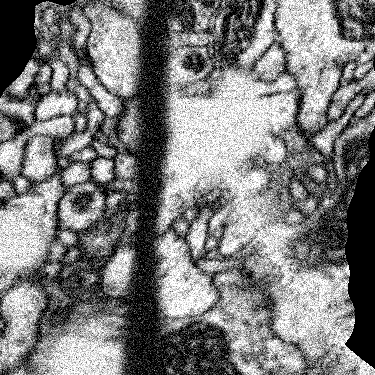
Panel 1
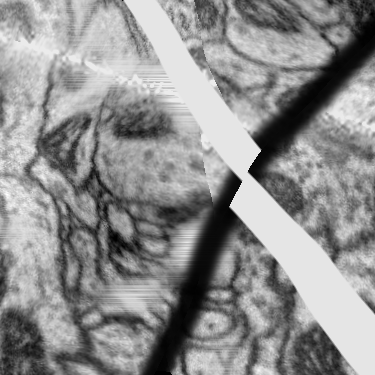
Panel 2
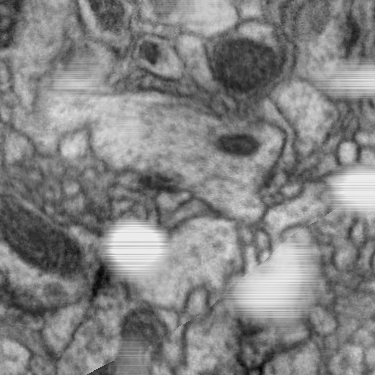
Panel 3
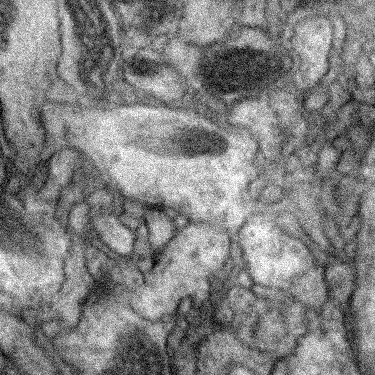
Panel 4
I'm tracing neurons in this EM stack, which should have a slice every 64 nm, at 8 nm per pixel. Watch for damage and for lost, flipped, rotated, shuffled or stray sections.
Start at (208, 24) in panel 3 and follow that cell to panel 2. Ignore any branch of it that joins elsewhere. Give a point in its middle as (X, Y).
(270, 47)

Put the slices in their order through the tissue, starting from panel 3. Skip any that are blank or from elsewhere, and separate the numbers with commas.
3, 1, 4, 2

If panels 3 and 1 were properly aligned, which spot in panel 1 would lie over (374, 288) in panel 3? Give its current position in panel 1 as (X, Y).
(9, 281)

